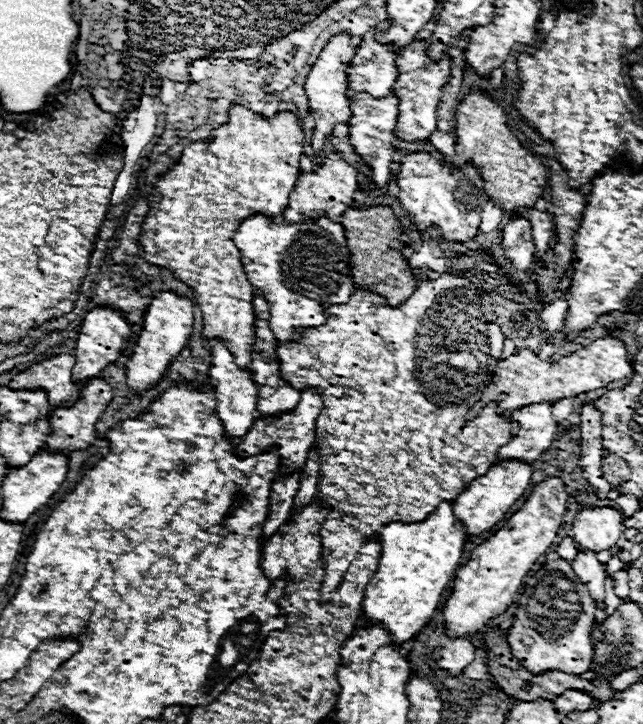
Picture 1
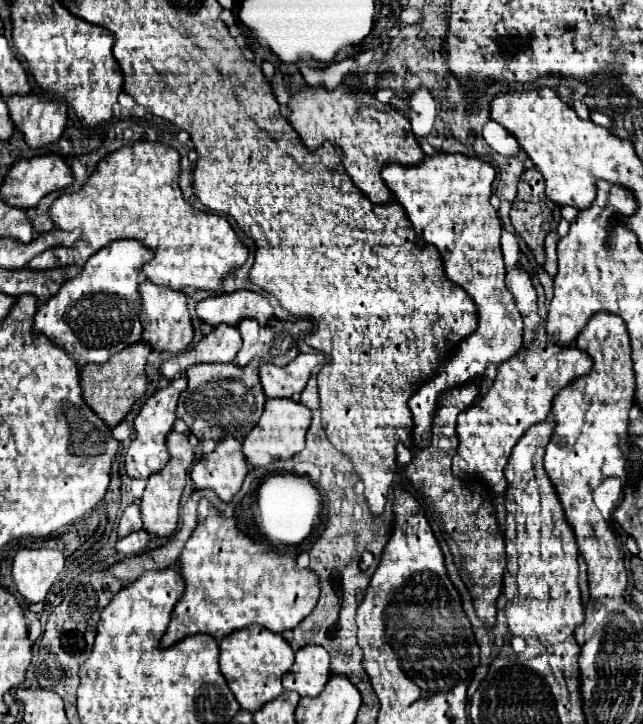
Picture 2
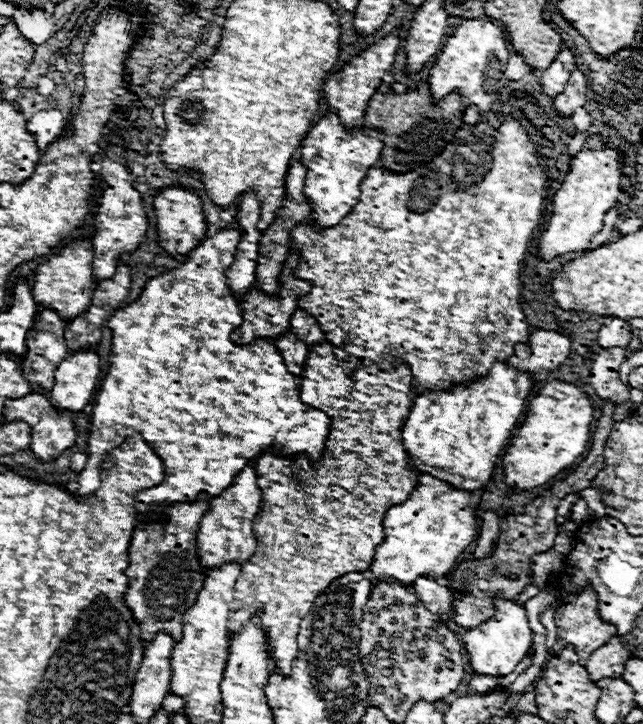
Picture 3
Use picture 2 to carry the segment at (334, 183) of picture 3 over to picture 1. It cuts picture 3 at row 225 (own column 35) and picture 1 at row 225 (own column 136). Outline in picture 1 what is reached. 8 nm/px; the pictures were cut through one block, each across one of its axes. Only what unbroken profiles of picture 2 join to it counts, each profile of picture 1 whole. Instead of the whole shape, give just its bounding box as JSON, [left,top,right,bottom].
[234,216,354,342]

